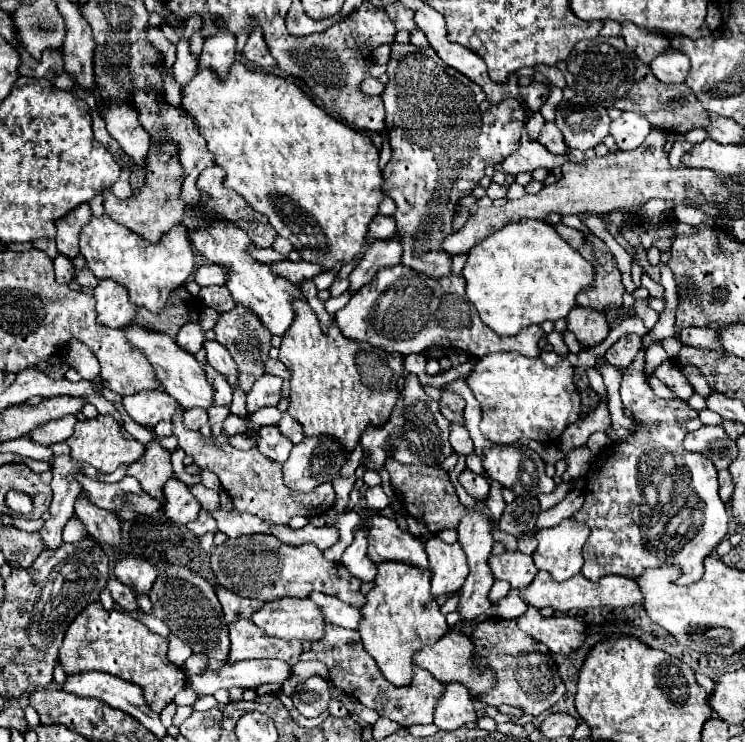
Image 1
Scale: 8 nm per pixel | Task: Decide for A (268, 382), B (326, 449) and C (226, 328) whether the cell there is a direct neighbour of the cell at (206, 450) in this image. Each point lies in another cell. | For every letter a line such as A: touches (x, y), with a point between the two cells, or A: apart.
A: apart
B: touches (297, 490)
C: apart

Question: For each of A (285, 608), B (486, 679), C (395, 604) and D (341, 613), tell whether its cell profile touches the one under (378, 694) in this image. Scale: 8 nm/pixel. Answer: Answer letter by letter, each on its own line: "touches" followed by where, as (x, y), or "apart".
A: touches (323, 636)
B: touches (430, 673)
C: touches (379, 668)
D: touches (342, 627)

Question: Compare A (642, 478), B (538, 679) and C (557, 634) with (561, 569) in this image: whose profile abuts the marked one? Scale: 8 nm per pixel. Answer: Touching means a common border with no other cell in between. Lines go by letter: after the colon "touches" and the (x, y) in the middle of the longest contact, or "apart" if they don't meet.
A: touches (585, 540)
B: apart
C: apart

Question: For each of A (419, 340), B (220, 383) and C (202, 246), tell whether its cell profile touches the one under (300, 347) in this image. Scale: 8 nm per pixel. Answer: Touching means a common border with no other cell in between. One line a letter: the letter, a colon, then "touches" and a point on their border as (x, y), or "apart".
A: touches (354, 339)
B: apart
C: touches (294, 315)

